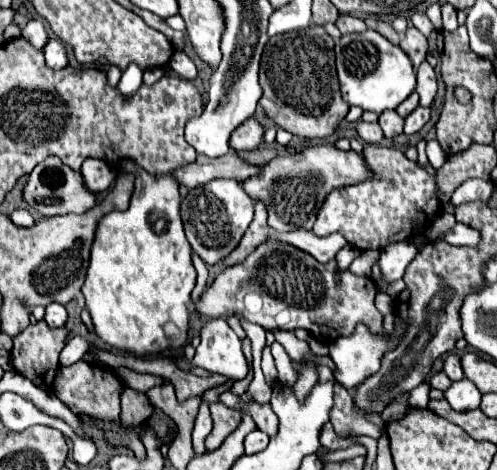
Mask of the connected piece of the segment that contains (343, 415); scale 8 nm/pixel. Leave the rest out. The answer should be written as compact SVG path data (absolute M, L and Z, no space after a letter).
M337 388L337 396L335 396L335 406L331 412L331 424L335 426L335 432L341 438L347 438L349 434L359 436L371 436L375 440L379 440L381 436L387 436L385 426L377 426L371 420L367 420L365 416L357 414L355 406L353 406L353 396L347 390Z

